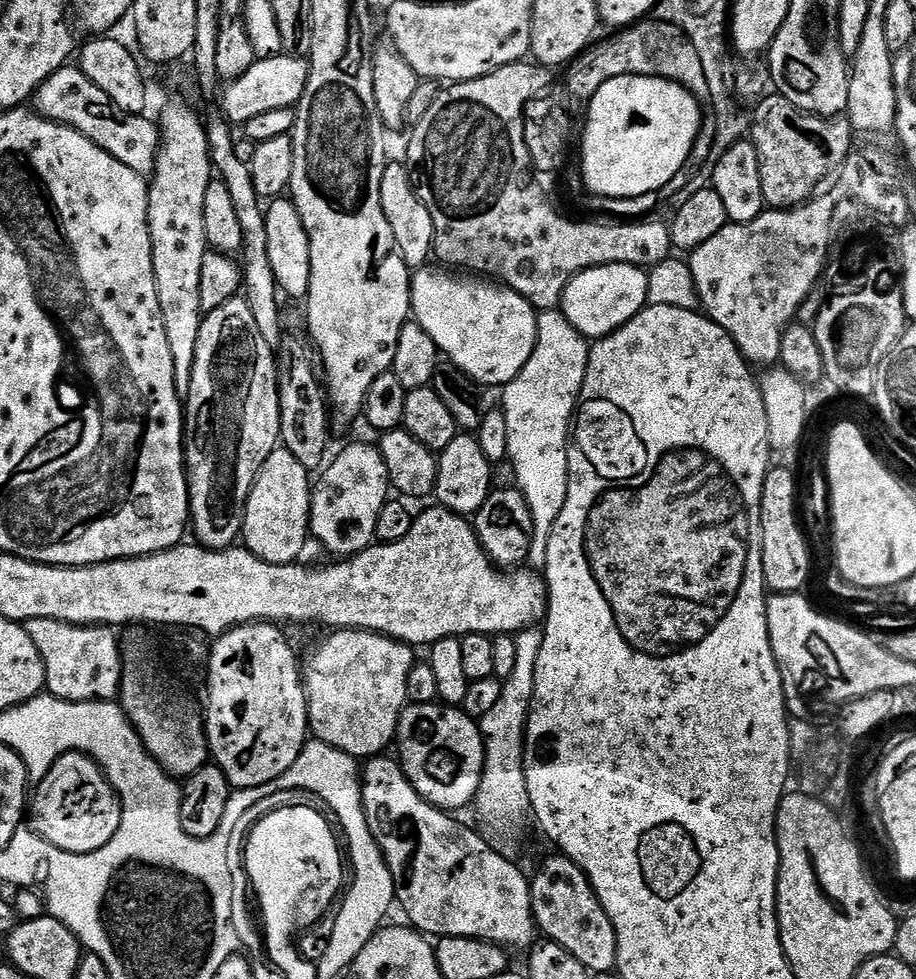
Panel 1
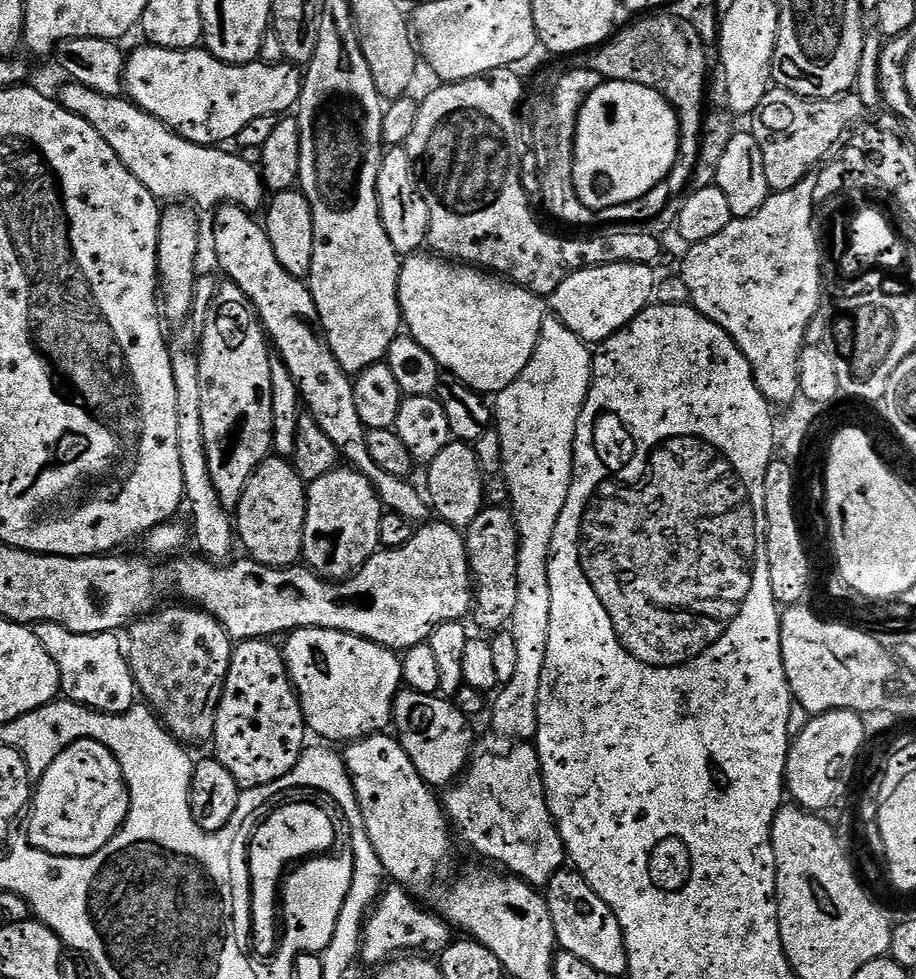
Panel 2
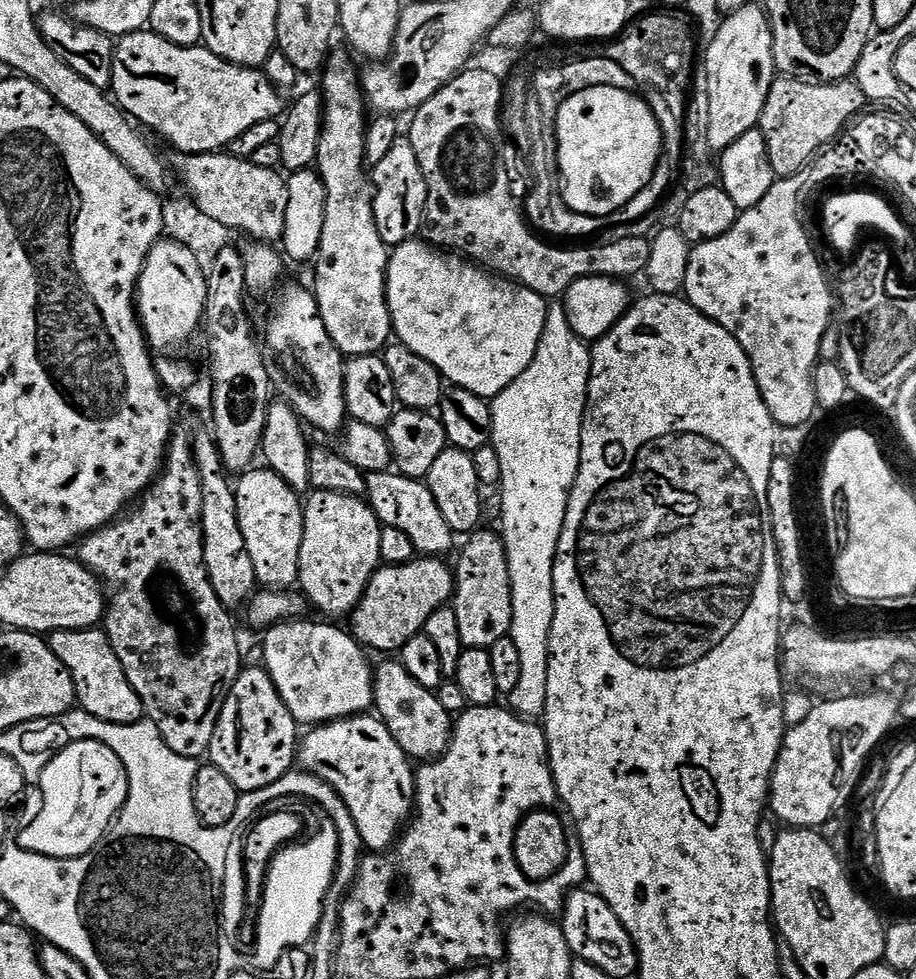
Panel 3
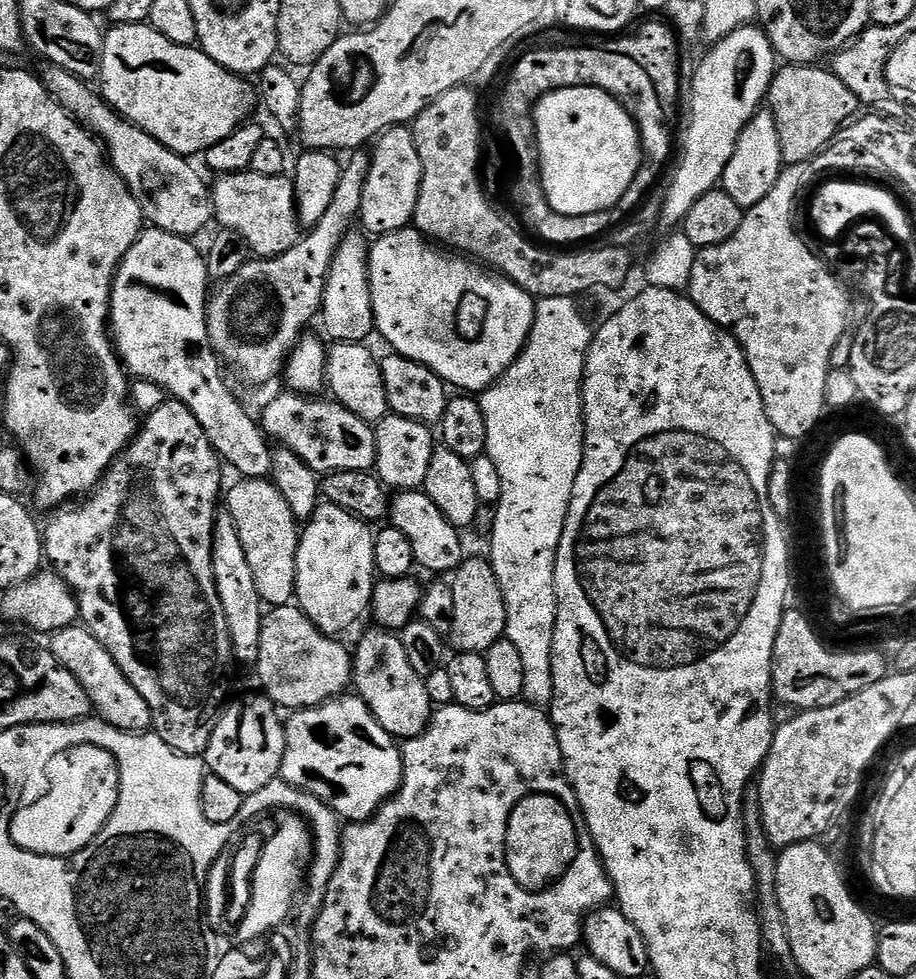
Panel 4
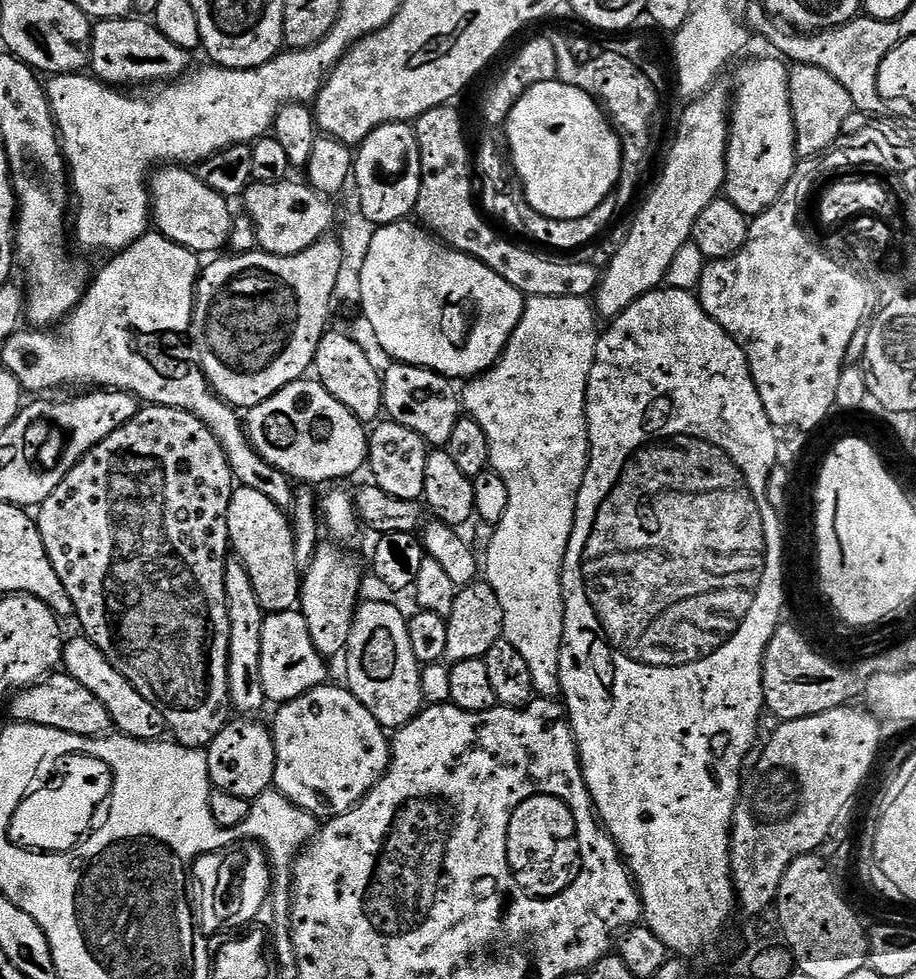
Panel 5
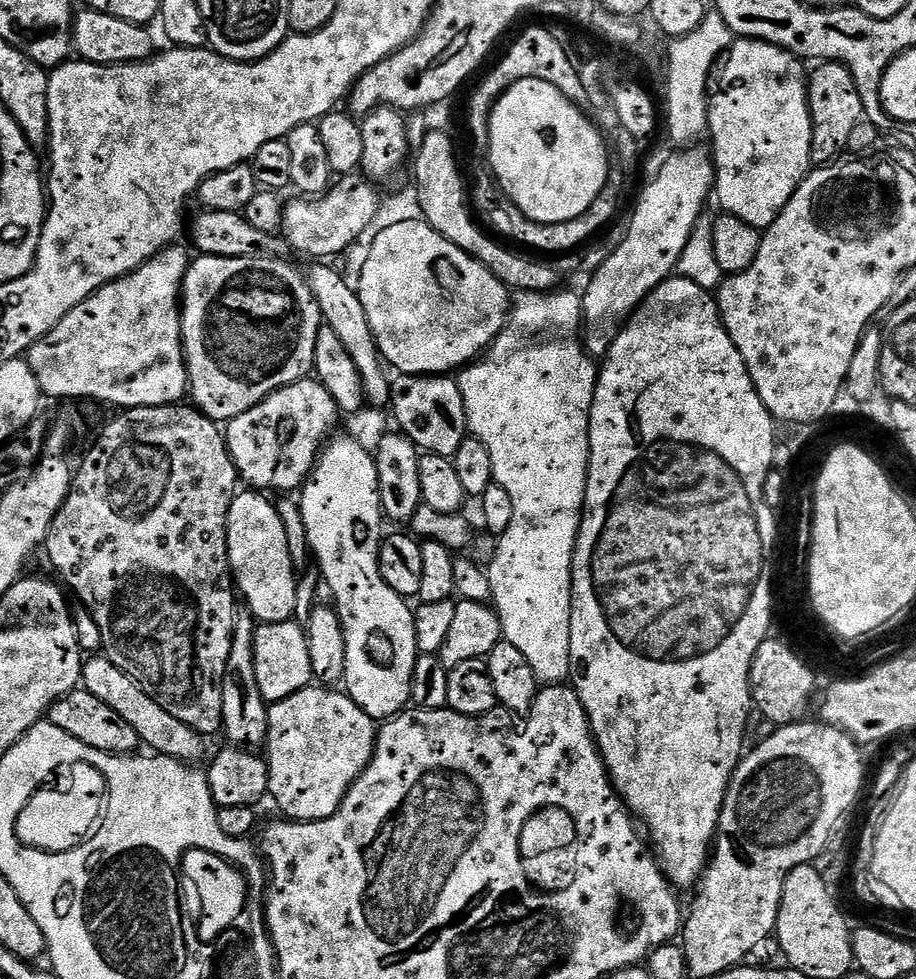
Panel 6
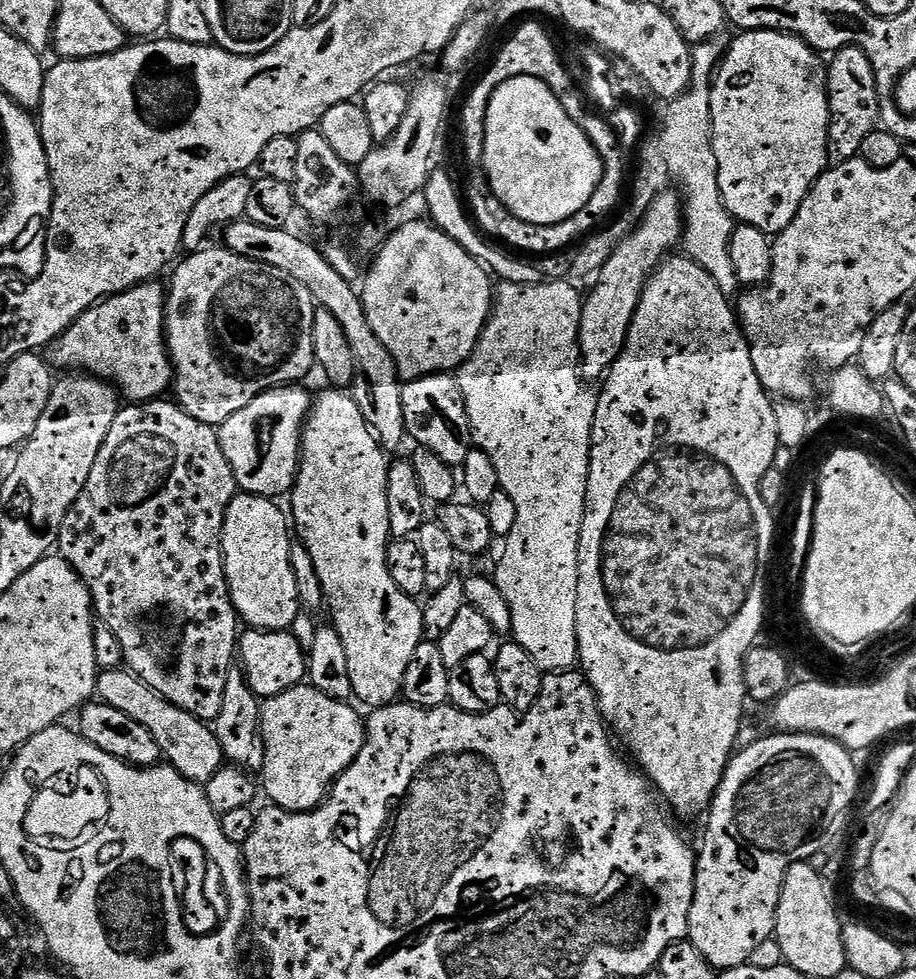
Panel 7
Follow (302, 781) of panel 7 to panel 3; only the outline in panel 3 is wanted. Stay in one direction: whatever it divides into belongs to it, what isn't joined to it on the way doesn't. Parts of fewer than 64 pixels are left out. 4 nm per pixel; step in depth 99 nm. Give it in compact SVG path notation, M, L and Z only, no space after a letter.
M372 714L348 716L345 720L329 720L327 724L317 724L305 731L298 744L298 764L305 772L312 773L319 780L325 780L342 798L365 849L375 854L392 847L402 826L407 825L416 802L416 773L413 761L394 742L384 721Z

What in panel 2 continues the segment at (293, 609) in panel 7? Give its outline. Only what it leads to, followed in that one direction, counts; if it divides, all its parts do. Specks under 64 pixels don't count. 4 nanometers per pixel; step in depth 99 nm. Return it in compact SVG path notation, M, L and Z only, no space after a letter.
M276 454L269 455L268 459L262 461L260 465L256 467L255 474L250 478L250 482L246 486L246 490L242 494L240 499L240 505L234 509L234 528L238 533L238 540L244 543L244 548L251 559L257 560L260 564L265 564L267 568L291 568L301 559L304 551L304 523L306 522L306 506L308 505L308 489L306 482L297 474L296 469L292 467L291 463L287 459L281 458Z

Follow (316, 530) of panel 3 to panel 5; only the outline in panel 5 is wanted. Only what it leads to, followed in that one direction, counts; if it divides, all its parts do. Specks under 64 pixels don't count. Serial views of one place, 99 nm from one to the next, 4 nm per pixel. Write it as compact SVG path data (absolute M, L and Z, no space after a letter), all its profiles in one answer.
M321 543L310 557L308 568L302 576L299 611L304 613L308 633L320 655L331 658L345 651L352 633L352 619L361 603L360 587L364 584L364 572L352 552L343 552L341 545Z

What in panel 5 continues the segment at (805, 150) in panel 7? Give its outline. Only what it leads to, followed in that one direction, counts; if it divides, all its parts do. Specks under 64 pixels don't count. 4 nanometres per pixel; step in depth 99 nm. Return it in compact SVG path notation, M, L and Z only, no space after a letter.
M772 56L765 60L752 60L745 66L736 92L734 88L734 103L730 108L728 153L722 192L727 200L734 202L734 206L738 206L738 210L750 218L761 216L780 197L798 163L790 68L783 59Z

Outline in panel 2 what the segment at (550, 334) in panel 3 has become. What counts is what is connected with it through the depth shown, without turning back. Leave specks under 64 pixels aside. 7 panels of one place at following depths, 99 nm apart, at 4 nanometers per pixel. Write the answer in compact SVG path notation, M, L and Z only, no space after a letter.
M553 314L545 315L542 322L542 330L540 337L536 343L534 354L530 358L530 362L526 362L526 370L522 370L522 374L518 374L518 378L514 378L514 382L510 382L510 386L506 386L506 390L495 393L494 396L494 430L499 434L502 442L502 475L508 482L510 490L510 507L516 517L516 525L518 526L518 534L520 535L520 549L518 550L518 606L514 606L514 614L510 630L514 634L514 642L518 649L518 667L516 667L514 678L510 678L510 682L506 682L495 693L494 699L490 704L490 716L492 712L492 728L500 736L509 736L512 742L528 742L535 737L536 723L538 722L538 686L542 686L542 666L546 666L546 642L548 641L548 631L550 630L550 578L548 577L548 557L552 555L552 535L554 534L554 526L558 526L558 518L562 514L562 506L566 506L566 498L568 491L572 485L572 447L576 441L576 427L578 426L578 418L582 414L582 406L588 397L588 387L592 385L592 358L594 352L591 347L583 340L580 340L578 334L568 329L559 318Z

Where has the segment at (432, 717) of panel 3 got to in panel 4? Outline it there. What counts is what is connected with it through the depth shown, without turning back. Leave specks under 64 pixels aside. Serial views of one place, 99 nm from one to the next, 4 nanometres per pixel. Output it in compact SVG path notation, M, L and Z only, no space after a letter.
M379 626L373 629L354 647L352 678L355 691L393 738L400 742L413 740L428 728L434 711L432 699L430 694L426 694L424 677L417 674L414 666L410 666L410 658L406 658L399 635Z

